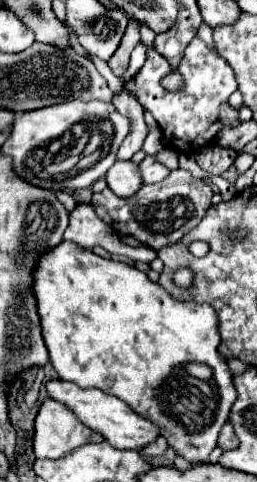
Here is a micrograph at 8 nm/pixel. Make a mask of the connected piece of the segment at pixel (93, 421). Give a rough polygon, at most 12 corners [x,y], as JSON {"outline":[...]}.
{"outline":[[47,381],[51,399],[117,449],[141,449],[159,435],[115,395]]}

